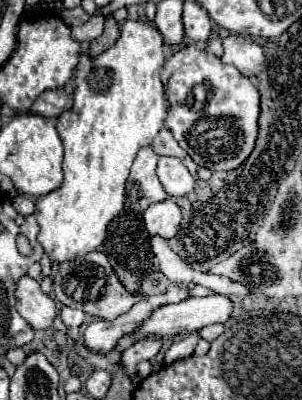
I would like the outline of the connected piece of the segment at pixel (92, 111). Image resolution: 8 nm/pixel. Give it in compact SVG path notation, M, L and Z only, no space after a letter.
M127 19L125 29L121 31L117 43L99 57L91 59L89 51L81 53L75 77L77 89L73 93L73 107L57 119L57 131L65 149L63 157L65 181L57 191L39 197L35 205L35 217L39 223L37 241L43 245L45 253L53 263L73 261L75 257L83 257L87 253L97 251L107 237L107 225L115 215L123 211L125 181L129 177L129 167L137 151L143 145L151 145L151 141L165 123L167 107L159 75L163 65L165 65L163 35L155 29L153 23L139 19Z

